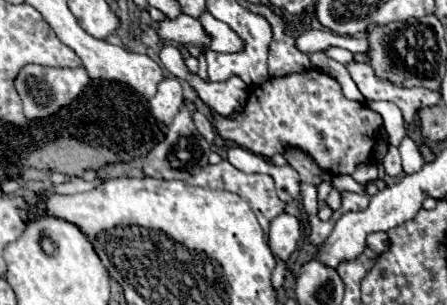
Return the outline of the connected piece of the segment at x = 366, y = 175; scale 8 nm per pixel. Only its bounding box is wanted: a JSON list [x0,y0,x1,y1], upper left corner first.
[353,162,378,185]

